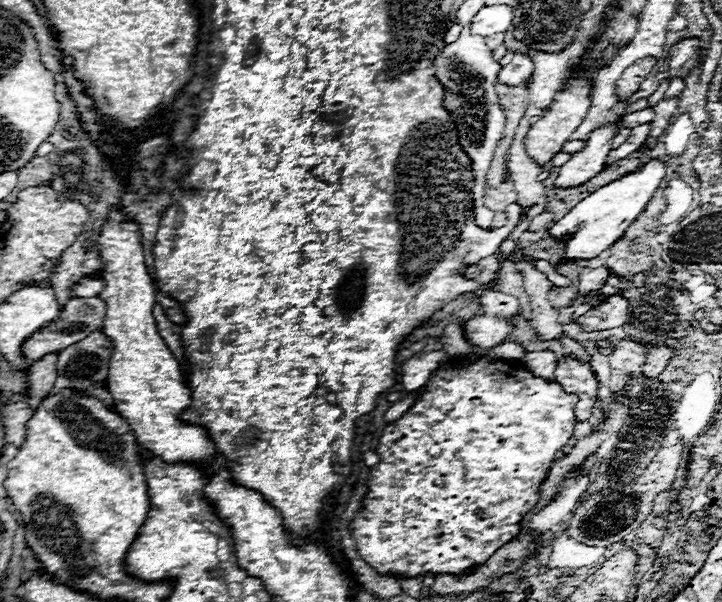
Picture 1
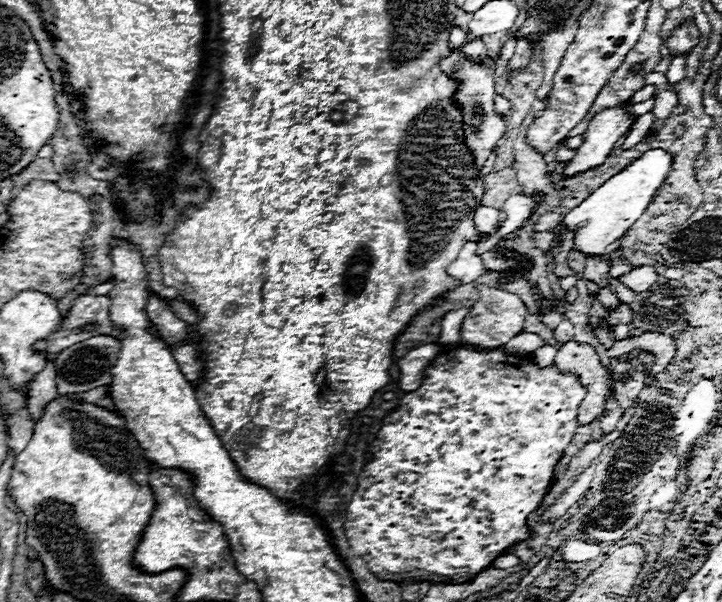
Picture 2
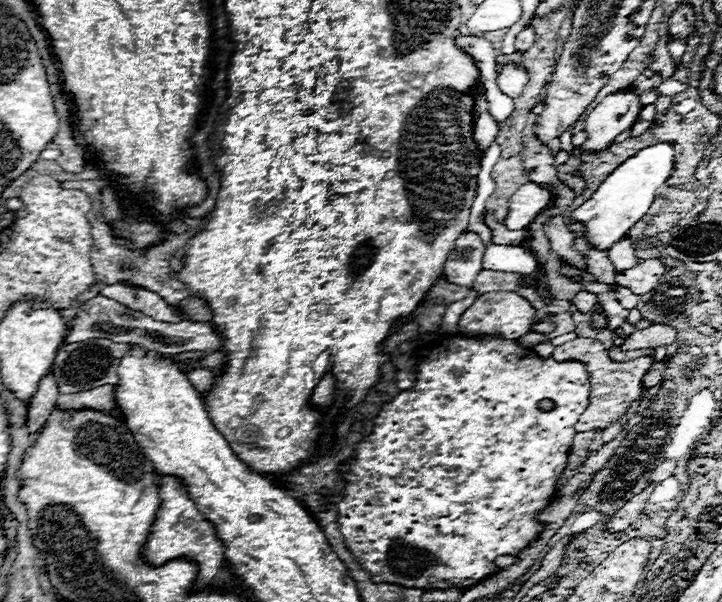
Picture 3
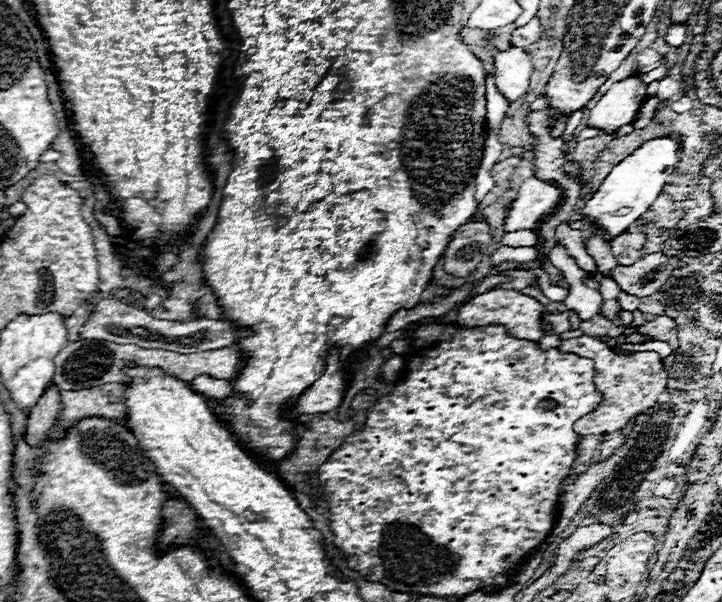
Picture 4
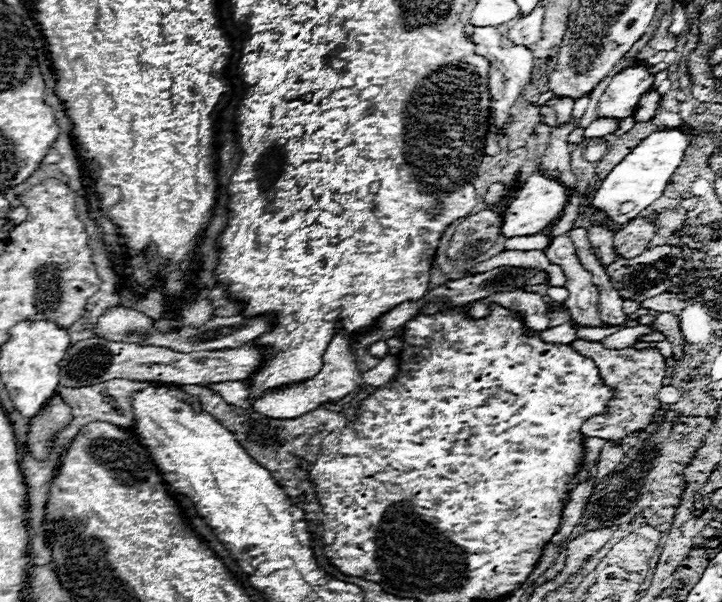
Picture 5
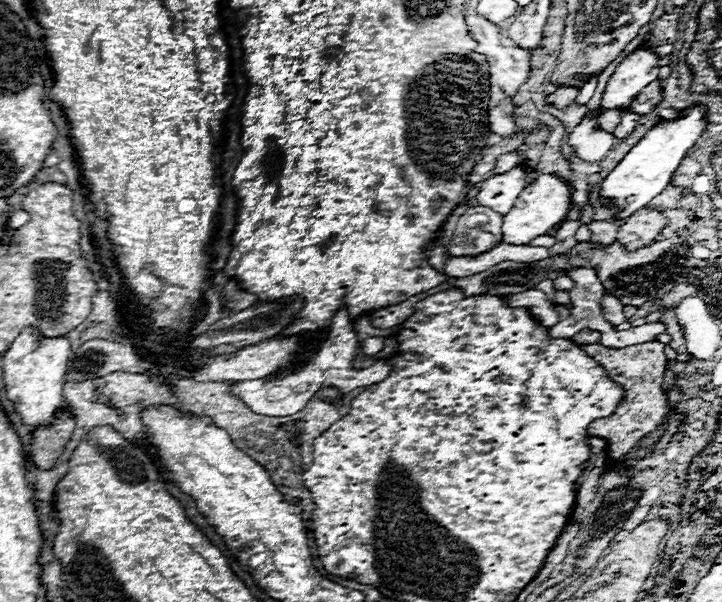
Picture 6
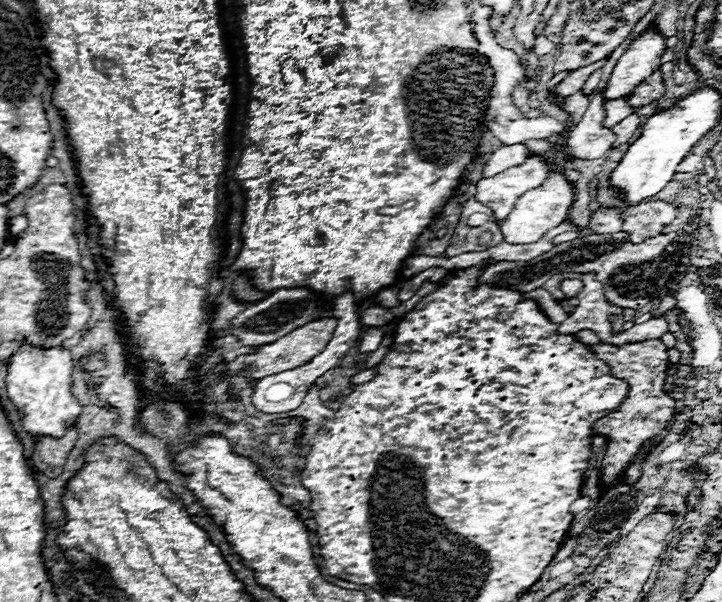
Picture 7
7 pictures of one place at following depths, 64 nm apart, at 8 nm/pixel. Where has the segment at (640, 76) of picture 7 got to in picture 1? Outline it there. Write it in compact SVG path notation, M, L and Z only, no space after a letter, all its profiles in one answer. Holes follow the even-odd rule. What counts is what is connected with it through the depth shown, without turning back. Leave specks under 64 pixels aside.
M608 122L590 132L584 150L572 154L572 158L560 168L554 186L576 186L598 174L606 166L606 156L612 150L612 140L618 130L618 122Z

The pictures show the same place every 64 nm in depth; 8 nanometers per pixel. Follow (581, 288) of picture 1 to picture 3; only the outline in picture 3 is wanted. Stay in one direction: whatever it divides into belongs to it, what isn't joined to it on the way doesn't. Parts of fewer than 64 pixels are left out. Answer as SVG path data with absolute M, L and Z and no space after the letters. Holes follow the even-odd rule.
M588 248L586 260L588 260L588 272L592 272L598 282L614 282L616 274L614 274L614 264L608 258L608 250Z

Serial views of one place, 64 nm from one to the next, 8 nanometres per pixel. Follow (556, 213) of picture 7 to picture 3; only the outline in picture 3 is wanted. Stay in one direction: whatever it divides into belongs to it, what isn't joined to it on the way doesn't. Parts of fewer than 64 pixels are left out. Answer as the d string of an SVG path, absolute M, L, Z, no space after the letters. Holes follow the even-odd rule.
M526 182L516 190L516 194L510 198L508 216L504 220L504 226L508 230L522 230L528 228L528 224L550 206L554 194L550 188L542 188L540 184Z

